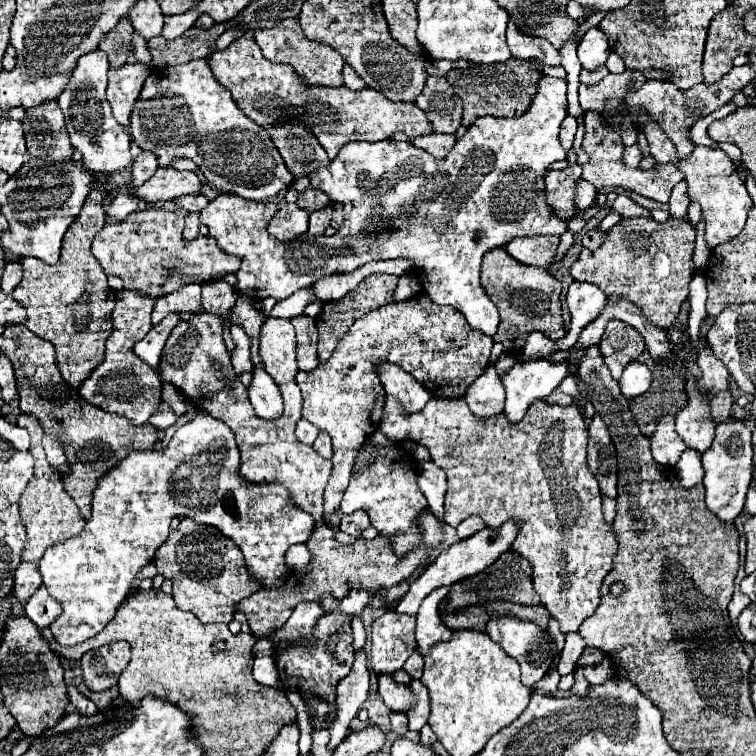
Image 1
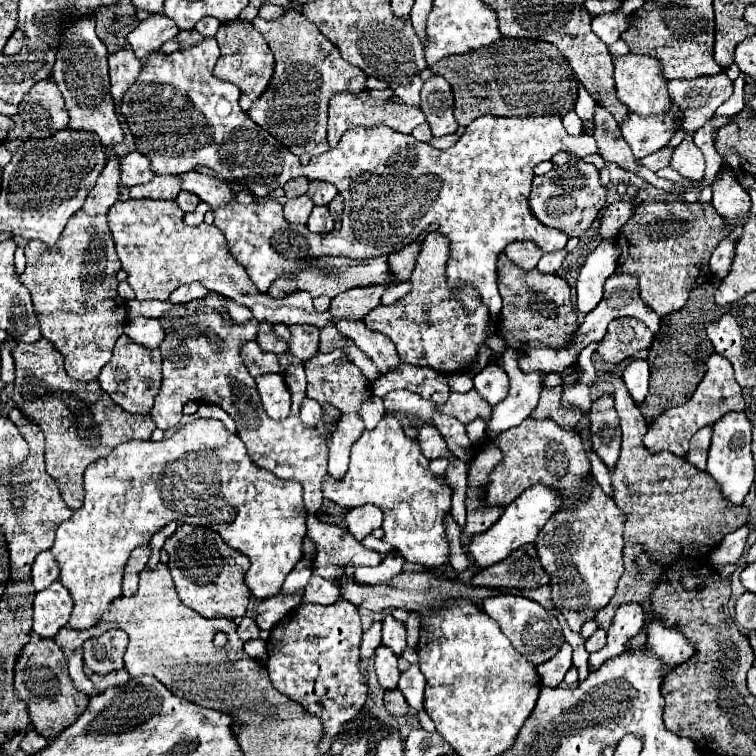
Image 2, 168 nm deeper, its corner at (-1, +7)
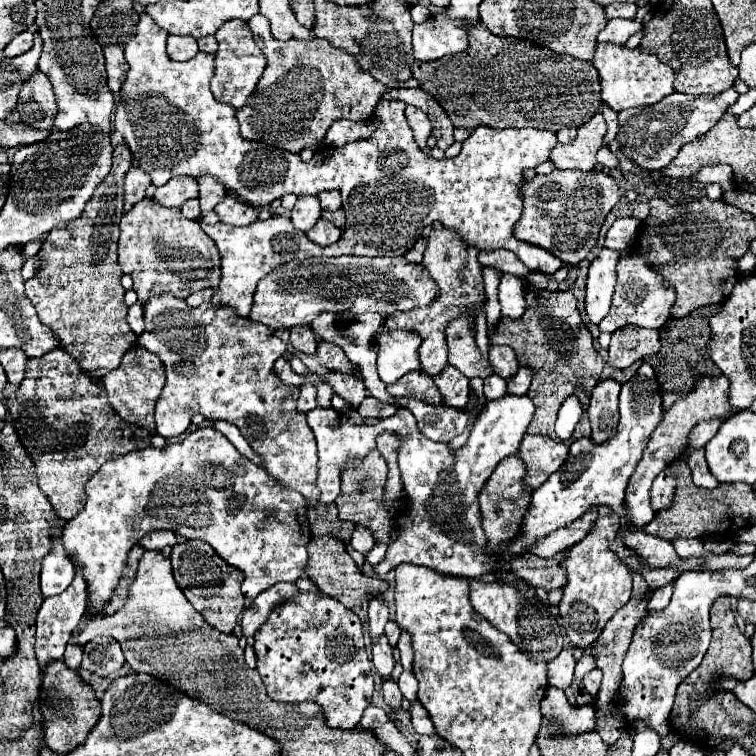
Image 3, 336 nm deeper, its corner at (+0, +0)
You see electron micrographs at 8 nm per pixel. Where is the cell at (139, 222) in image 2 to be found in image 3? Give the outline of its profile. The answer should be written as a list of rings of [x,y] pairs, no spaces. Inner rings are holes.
[[[145,197],[131,211],[123,213],[119,229],[119,265],[123,273],[133,277],[133,289],[141,303],[161,293],[185,299],[199,289],[219,289],[221,259],[217,245],[203,233],[197,221],[183,217],[179,209],[167,209]]]

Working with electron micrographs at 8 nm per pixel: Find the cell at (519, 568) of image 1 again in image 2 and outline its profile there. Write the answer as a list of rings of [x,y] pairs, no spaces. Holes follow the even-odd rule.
[[[530,544],[520,546],[514,554],[494,566],[480,570],[474,574],[470,584],[488,588],[538,588],[548,584],[548,574],[538,562],[534,544]]]

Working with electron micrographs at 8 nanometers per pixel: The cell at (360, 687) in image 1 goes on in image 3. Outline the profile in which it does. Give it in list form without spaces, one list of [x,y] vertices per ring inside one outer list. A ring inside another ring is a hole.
[[[375,597],[369,601],[369,633],[371,639],[379,637],[385,629],[385,623],[389,621],[389,607],[383,597]]]

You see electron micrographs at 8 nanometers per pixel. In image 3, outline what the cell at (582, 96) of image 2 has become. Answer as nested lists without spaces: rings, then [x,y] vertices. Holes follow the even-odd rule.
[[[597,113],[589,123],[581,125],[577,131],[577,139],[565,147],[555,147],[549,155],[549,161],[555,163],[557,169],[581,169],[591,171],[595,167],[595,155],[603,145],[605,137],[605,121],[603,115]]]

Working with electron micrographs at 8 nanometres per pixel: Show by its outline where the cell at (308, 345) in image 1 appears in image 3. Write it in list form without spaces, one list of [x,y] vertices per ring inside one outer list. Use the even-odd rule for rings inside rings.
[[[293,327],[289,343],[297,353],[305,353],[305,355],[313,355],[317,349],[317,339],[311,327]]]

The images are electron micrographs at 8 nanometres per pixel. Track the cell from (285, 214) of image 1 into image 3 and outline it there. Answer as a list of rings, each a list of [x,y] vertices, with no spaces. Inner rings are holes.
[[[299,197],[291,211],[291,223],[299,231],[309,231],[319,217],[321,217],[319,197]]]

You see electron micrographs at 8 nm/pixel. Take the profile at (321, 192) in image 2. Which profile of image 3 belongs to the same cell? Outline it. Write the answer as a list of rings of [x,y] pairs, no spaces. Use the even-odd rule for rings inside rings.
[[[323,191],[319,195],[319,199],[321,199],[321,209],[323,211],[337,211],[337,209],[341,209],[341,193],[337,193],[337,191]]]

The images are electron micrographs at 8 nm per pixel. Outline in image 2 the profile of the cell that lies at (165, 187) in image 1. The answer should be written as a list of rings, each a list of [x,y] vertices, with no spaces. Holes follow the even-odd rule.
[[[196,170],[180,174],[180,178],[182,178],[182,190],[184,192],[194,192],[196,196],[200,196],[212,208],[224,206],[224,204],[234,200],[232,190],[224,180],[204,176],[204,174],[196,172]]]

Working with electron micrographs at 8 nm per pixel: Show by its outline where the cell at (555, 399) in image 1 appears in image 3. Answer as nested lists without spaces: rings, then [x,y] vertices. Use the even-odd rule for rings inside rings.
[[[531,289],[525,299],[527,299],[525,315],[517,321],[501,317],[491,337],[491,345],[509,345],[515,351],[519,365],[533,369],[533,383],[527,393],[536,408],[535,415],[529,423],[531,435],[547,435],[559,441],[559,437],[555,435],[557,411],[569,395],[579,397],[583,405],[583,415],[573,431],[573,437],[565,441],[565,445],[569,447],[573,441],[581,437],[591,437],[587,405],[593,387],[599,383],[599,375],[603,371],[603,359],[593,347],[593,337],[581,321],[581,315],[577,311],[577,299],[571,291],[551,293],[547,289],[543,291]]]

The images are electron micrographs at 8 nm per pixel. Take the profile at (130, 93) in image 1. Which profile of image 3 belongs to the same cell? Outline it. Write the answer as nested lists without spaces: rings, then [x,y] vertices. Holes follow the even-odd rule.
[[[107,45],[103,49],[103,55],[105,55],[105,63],[107,63],[107,85],[113,93],[119,93],[129,65],[127,65],[119,45]]]

